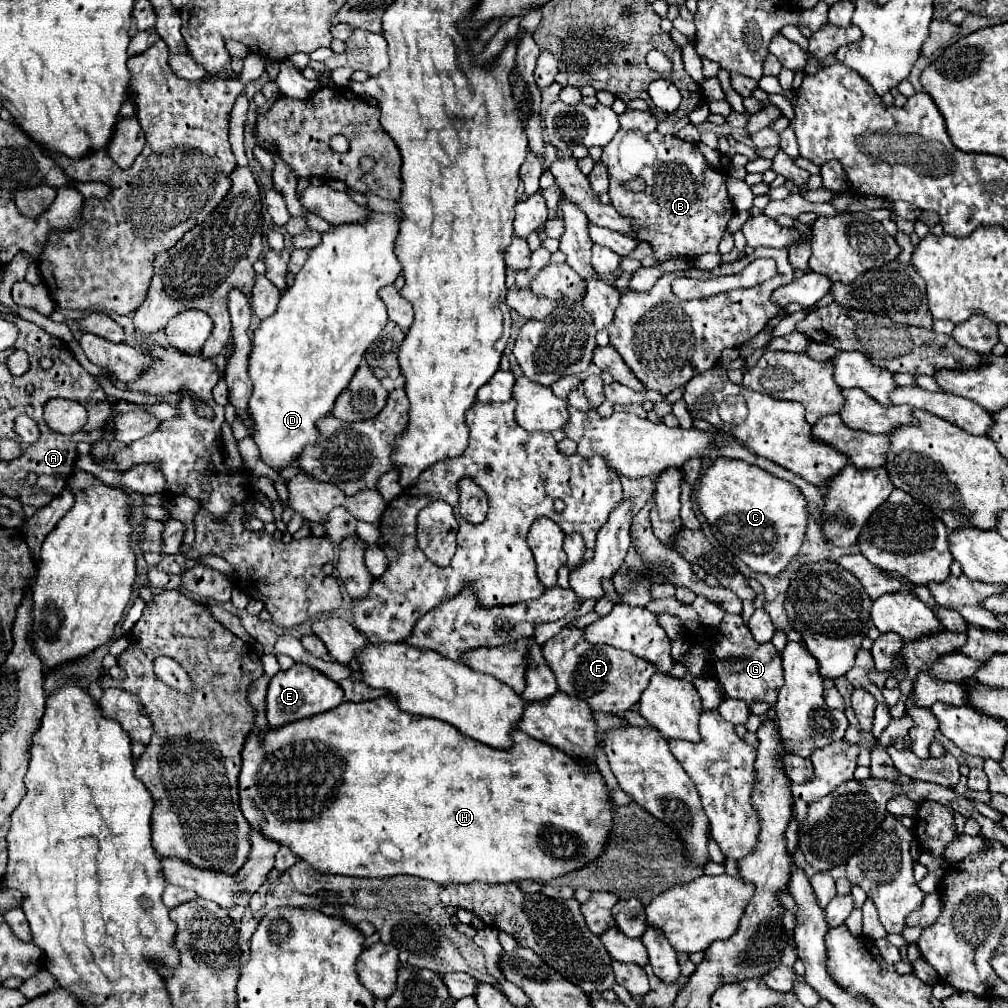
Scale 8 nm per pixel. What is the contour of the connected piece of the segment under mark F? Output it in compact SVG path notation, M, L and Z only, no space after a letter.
M564 626L542 646L542 654L556 676L558 690L586 700L592 710L610 714L630 710L638 702L642 690L648 686L650 676L656 672L648 660L638 658L632 652L618 650L608 644L586 642L582 630L576 626Z

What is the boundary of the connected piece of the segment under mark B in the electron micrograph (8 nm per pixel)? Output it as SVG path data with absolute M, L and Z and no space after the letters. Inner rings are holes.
M618 130L612 142L602 150L602 162L606 162L610 174L610 202L620 216L632 218L636 226L650 236L648 240L656 240L656 246L652 246L656 264L674 256L692 258L718 252L728 220L734 216L734 204L726 192L726 172L710 166L696 144L658 132L640 134ZM636 176L656 180L656 194L654 182L648 182L642 192L626 190L622 180L632 180Z

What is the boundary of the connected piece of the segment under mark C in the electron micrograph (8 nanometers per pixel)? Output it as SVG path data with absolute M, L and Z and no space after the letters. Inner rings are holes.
M716 458L700 476L698 480L698 494L696 502L700 506L700 512L708 520L712 534L716 540L732 550L740 560L744 560L754 572L764 572L764 574L780 574L786 564L798 554L802 546L802 536L808 526L806 518L806 498L802 492L792 486L786 480L774 478L770 472L748 464L744 460L732 460L732 458Z

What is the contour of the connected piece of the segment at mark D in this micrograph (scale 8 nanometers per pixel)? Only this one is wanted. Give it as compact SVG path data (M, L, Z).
M368 208L366 222L338 224L332 226L332 230L322 232L322 242L310 250L310 256L304 268L296 274L294 284L282 292L276 312L262 320L256 328L248 360L248 372L254 384L248 412L254 420L252 438L268 466L288 466L304 446L318 440L316 420L330 414L336 398L358 370L366 348L386 326L388 314L378 298L378 290L386 284L394 284L402 272L402 266L394 254L394 238L398 234L400 222L400 212L390 214Z

